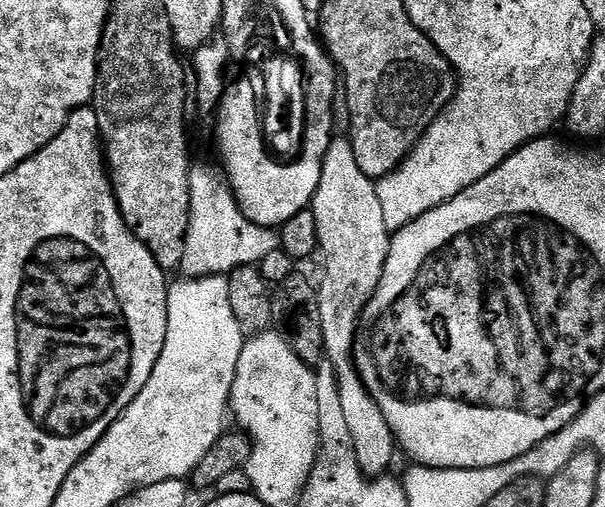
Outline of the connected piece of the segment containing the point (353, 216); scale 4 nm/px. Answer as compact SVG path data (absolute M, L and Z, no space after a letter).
M334 138L325 154L324 168L321 169L321 181L317 185L317 193L311 198L309 210L317 217L317 237L321 255L327 258L327 280L318 288L319 312L321 313L321 329L325 333L326 358L330 366L335 368L335 378L339 380L339 396L341 410L345 413L345 421L349 425L349 433L353 437L353 447L357 453L357 461L364 475L383 477L388 474L391 462L397 455L395 435L389 429L389 421L385 421L385 413L377 405L377 401L367 392L367 386L355 368L355 345L359 333L359 324L363 311L373 297L377 285L383 276L385 261L391 251L392 232L385 225L385 212L381 210L381 197L377 197L375 183L365 173L361 173L361 165L357 165L357 153L353 151L350 138Z

